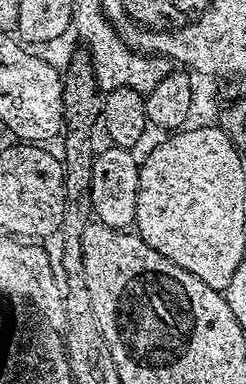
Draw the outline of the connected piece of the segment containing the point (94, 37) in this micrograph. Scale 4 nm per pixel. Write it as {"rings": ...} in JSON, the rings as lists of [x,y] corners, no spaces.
{"rings":[[[102,16],[96,18],[76,17],[74,28],[79,33],[79,42],[91,56],[91,62],[95,66],[96,82],[100,91],[106,92],[117,88],[133,88],[137,93],[146,95],[157,84],[171,74],[173,63],[166,56],[145,54],[126,46],[119,38],[119,33],[112,26],[111,21]]]}

